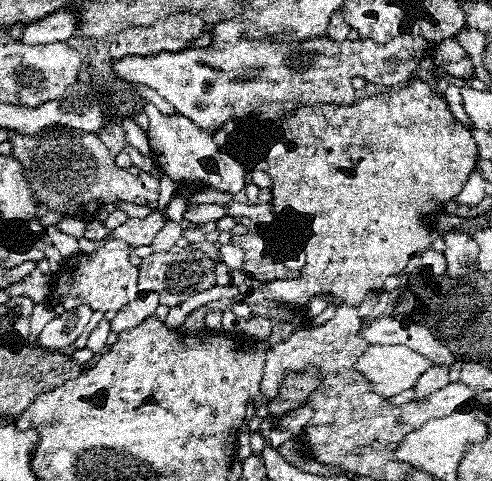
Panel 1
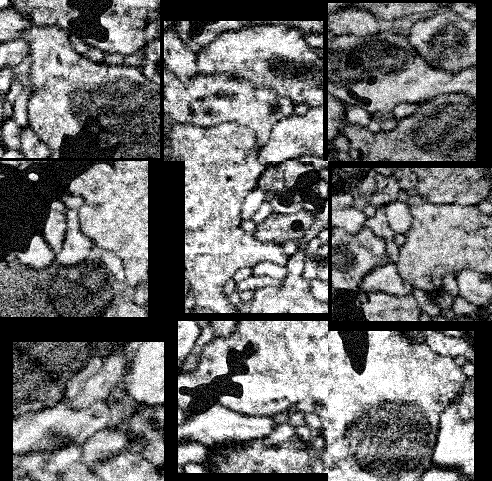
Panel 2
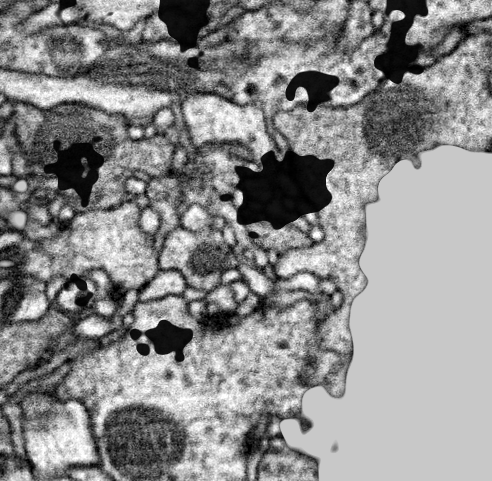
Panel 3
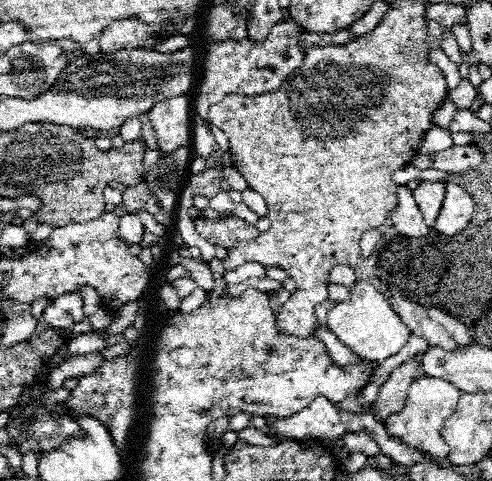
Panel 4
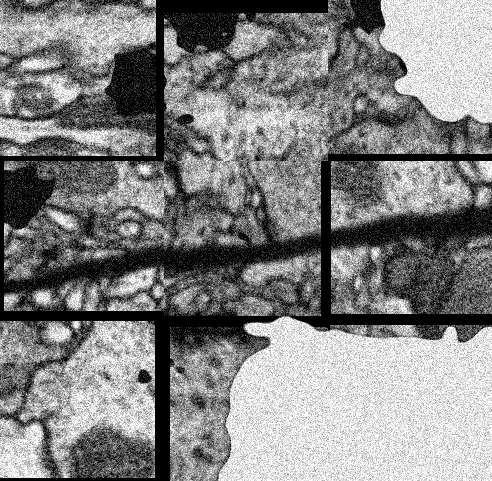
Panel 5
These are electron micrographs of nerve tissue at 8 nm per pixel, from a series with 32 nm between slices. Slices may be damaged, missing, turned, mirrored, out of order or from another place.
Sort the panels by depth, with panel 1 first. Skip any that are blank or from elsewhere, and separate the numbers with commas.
1, 5, 3, 4, 2

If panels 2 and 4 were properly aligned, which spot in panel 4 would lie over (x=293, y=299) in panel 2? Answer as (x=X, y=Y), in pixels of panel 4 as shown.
(x=222, y=305)

